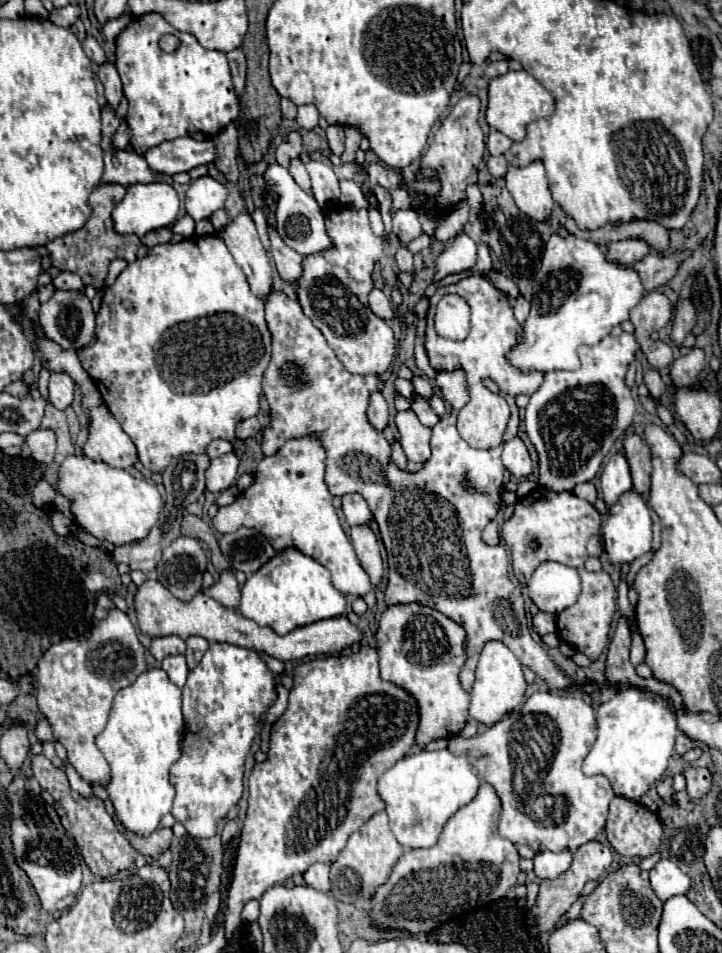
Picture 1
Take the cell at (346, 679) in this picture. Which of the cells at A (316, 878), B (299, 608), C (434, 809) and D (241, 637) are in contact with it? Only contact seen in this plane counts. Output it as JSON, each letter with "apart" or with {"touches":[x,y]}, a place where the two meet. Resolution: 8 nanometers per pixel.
{"A":{"touches":[314,863]},"B":"apart","C":{"touches":[383,773]},"D":{"touches":[322,654]}}

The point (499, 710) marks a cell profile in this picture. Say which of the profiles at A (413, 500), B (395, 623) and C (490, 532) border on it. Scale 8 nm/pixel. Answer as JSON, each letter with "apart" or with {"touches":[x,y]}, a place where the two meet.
{"A":{"touches":[480,653]},"B":{"touches":[469,704]},"C":"apart"}

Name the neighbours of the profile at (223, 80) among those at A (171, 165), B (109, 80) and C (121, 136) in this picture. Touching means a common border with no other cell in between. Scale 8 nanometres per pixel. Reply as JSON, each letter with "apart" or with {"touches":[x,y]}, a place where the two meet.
{"A":{"touches":[173,139]},"B":{"touches":[120,79]},"C":{"touches":[130,133]}}

